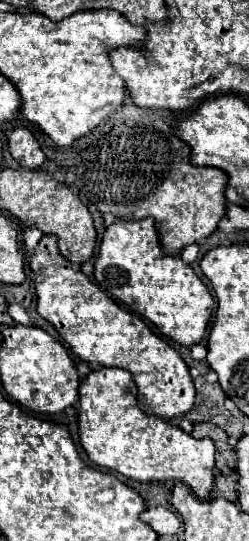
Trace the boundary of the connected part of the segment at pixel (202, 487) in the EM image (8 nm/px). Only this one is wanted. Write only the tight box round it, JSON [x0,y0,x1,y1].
[79,367,215,499]

